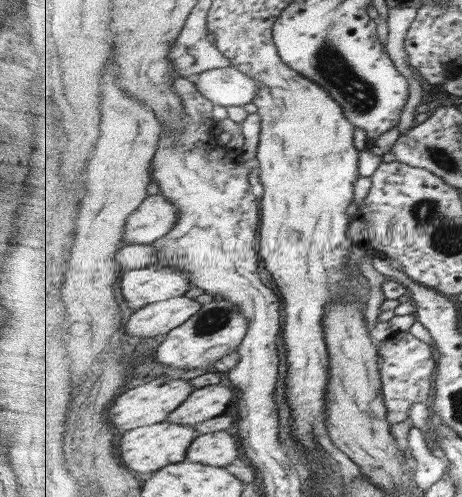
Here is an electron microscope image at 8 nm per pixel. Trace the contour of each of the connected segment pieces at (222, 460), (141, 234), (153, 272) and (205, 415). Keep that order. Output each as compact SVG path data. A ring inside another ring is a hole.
M219 431L197 437L188 450L186 460L208 464L209 466L229 466L237 462L241 454L240 440L237 434Z
M160 192L149 195L127 219L123 235L129 245L151 245L171 232L178 219L178 208Z
M156 266L128 271L120 280L124 300L136 311L155 302L185 296L191 287L187 273Z
M225 384L195 389L195 392L178 406L166 421L175 424L199 424L231 410L238 397L237 389L233 389L233 386L227 388Z

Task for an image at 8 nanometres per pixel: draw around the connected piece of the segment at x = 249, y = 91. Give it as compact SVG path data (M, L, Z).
M233 66L204 70L193 76L193 81L199 92L226 108L252 103L260 89L256 78Z

